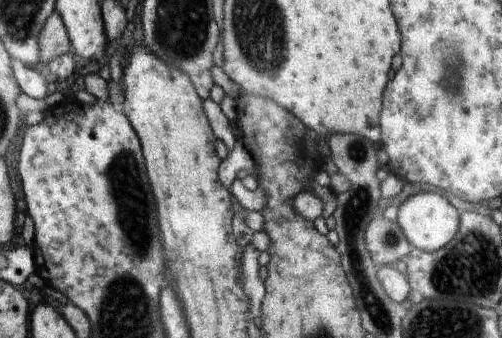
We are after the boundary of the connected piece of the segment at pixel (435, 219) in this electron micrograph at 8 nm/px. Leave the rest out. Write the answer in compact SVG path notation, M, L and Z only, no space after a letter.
M417 193L406 199L398 208L395 221L413 248L424 252L437 251L445 247L457 235L461 210L455 208L446 197L439 193Z

